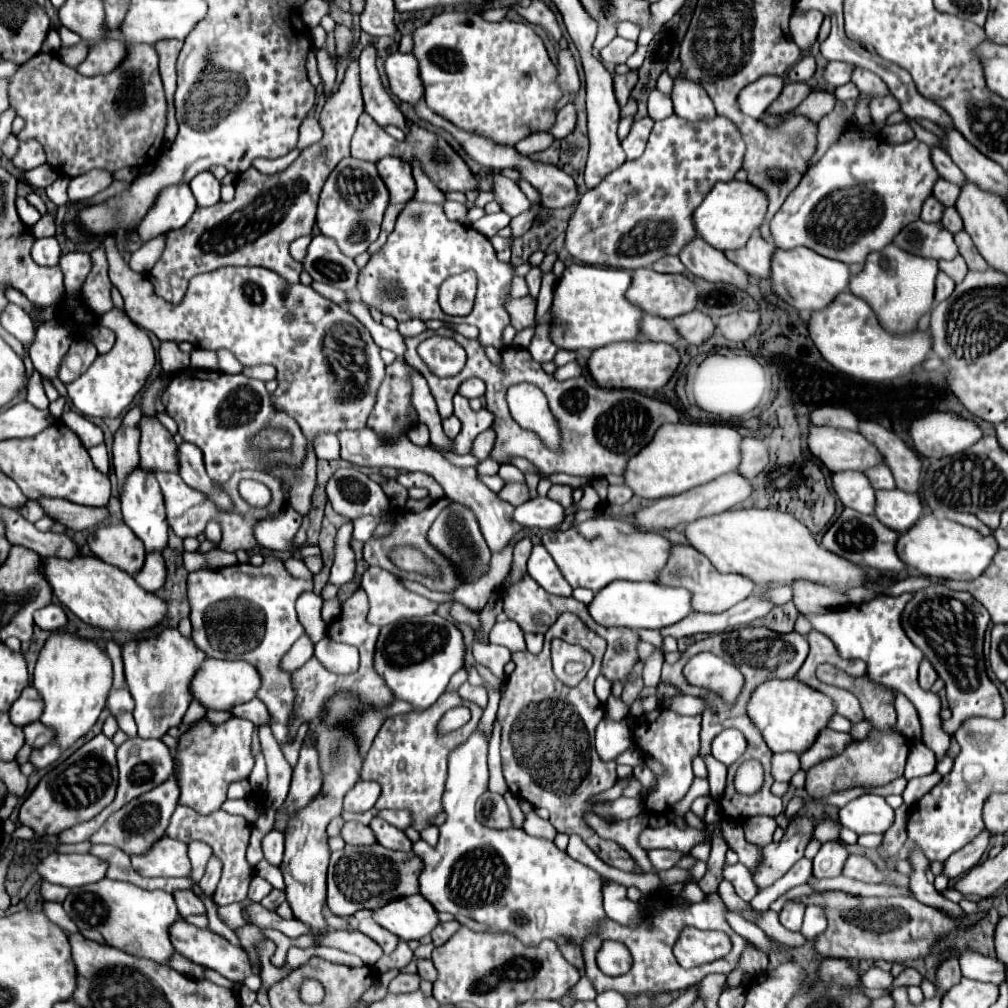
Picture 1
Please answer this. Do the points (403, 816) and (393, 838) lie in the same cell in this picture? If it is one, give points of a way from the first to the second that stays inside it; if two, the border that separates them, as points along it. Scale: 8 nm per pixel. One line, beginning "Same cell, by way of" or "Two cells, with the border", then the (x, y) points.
Two cells, with the border (377, 817), (384, 819), (387, 823), (393, 825), (393, 827), (398, 827), (399, 829), (404, 830)

